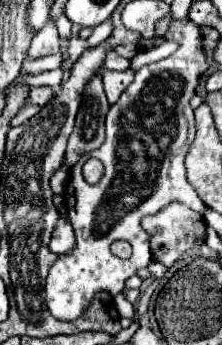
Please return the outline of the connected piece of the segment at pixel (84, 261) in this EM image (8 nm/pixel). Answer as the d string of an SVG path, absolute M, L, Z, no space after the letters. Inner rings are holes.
M172 22L168 32L164 34L166 40L176 40L180 48L168 56L166 60L160 60L156 64L142 66L132 84L122 92L120 100L110 106L106 116L106 140L104 144L84 154L76 166L70 168L70 182L74 186L74 198L76 198L76 212L70 214L70 222L74 226L76 234L76 248L70 254L62 254L60 260L50 268L46 278L46 306L58 320L70 322L80 318L88 304L92 302L92 296L98 290L108 290L112 294L118 294L124 290L124 282L134 276L140 268L146 268L152 260L150 246L148 246L148 234L142 230L140 220L144 216L156 214L170 202L180 202L200 214L204 214L206 206L200 196L196 196L196 190L192 190L192 184L188 184L186 170L184 170L184 156L186 156L186 138L188 138L188 124L184 118L184 106L190 102L198 78L206 72L206 56L202 56L202 32L194 22ZM88 158L98 158L104 164L104 176L96 186L88 186L82 178L82 166ZM114 240L128 240L132 244L132 256L128 260L120 260L110 252L110 244Z

